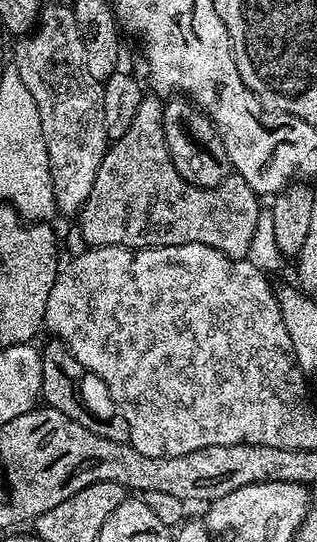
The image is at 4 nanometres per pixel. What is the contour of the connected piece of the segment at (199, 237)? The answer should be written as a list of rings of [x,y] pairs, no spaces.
[[[142,96],[139,111],[131,119],[131,127],[120,139],[106,148],[95,175],[95,184],[91,186],[91,195],[83,203],[79,220],[81,220],[81,237],[89,247],[98,245],[122,245],[128,249],[154,249],[171,247],[183,243],[203,243],[223,251],[223,255],[234,259],[248,258],[251,239],[255,236],[255,223],[263,212],[259,195],[243,178],[230,175],[223,183],[215,187],[199,187],[187,183],[179,171],[173,169],[171,155],[163,135],[163,111],[165,101],[160,96]]]

